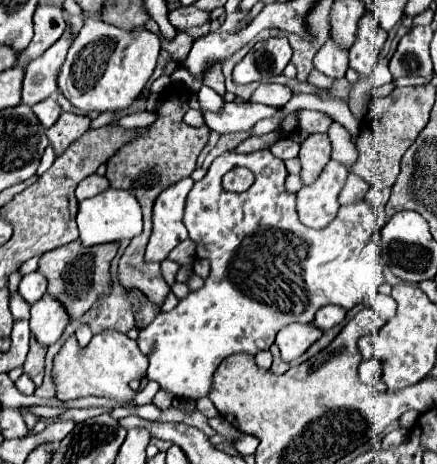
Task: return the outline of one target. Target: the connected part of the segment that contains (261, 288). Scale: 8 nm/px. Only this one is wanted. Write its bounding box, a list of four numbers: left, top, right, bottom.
[138,149,376,399]

